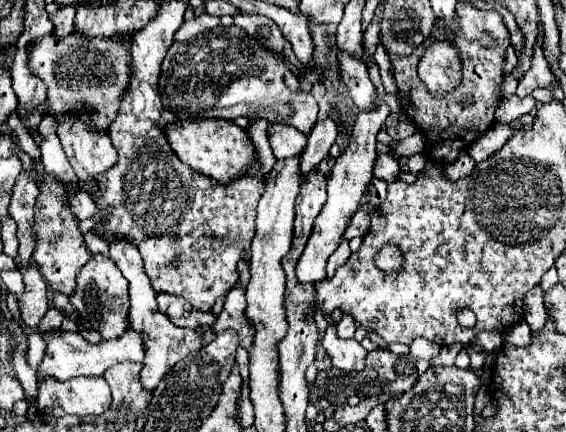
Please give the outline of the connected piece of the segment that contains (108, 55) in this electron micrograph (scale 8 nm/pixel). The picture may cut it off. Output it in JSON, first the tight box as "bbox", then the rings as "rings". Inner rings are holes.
{"bbox":[28,34,132,134],"rings":[[[48,34],[42,40],[36,40],[30,46],[30,52],[34,54],[32,58],[44,62],[48,60],[46,54],[50,50],[50,64],[28,64],[28,68],[34,76],[38,76],[46,84],[48,88],[46,108],[54,112],[54,118],[62,120],[66,108],[90,106],[94,114],[90,114],[88,120],[92,122],[92,126],[96,126],[96,130],[102,130],[106,134],[120,108],[126,88],[130,86],[132,78],[130,46],[132,36],[112,40],[112,38],[88,38],[82,34],[78,36],[68,34],[64,38],[56,38],[54,34]]]}

